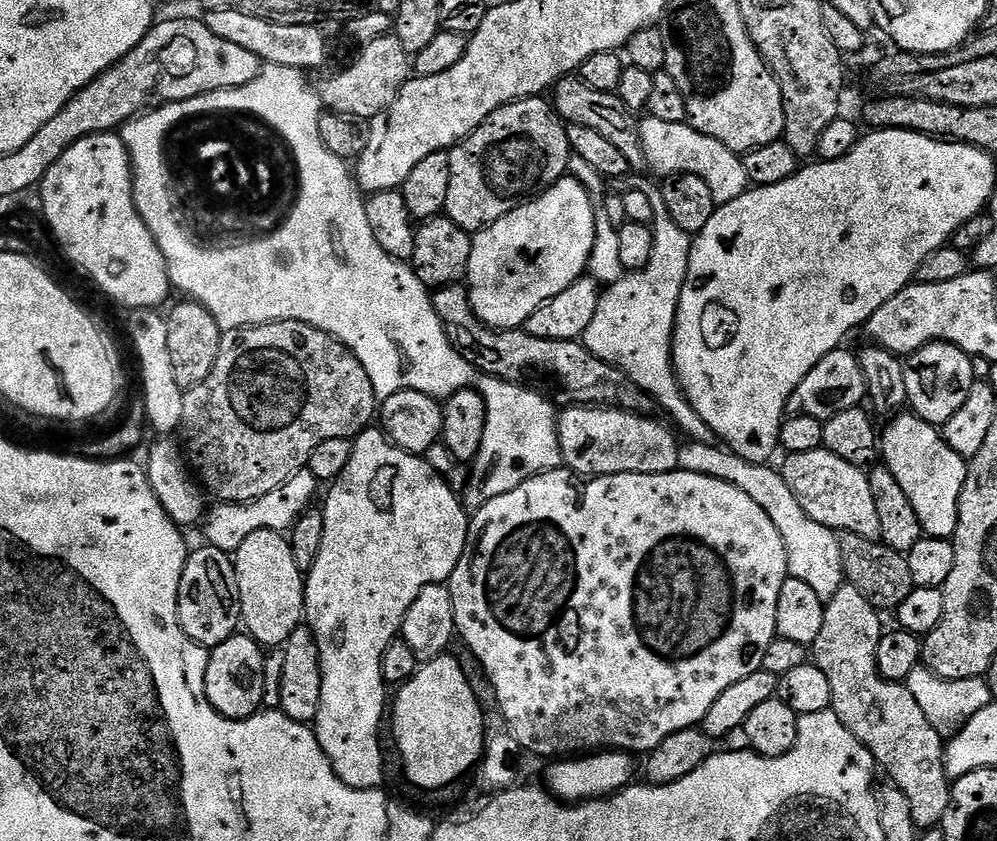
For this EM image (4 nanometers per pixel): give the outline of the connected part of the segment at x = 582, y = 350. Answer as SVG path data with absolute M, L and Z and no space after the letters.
M451 284L432 292L432 305L442 318L442 326L452 347L462 354L477 373L493 376L511 384L522 384L539 390L560 406L603 406L652 416L658 405L620 368L599 360L580 340L550 342L550 338L534 338L523 328L501 330L484 324L470 306L467 287Z

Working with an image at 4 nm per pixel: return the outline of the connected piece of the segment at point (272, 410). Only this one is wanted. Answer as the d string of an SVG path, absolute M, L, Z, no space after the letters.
M279 320L269 324L252 324L248 328L235 328L224 332L218 346L218 362L214 362L214 370L210 370L210 378L206 382L198 382L198 386L187 389L182 402L182 422L178 429L178 440L182 451L190 465L191 471L198 477L199 483L209 493L217 496L216 500L225 504L244 504L260 499L271 491L278 490L292 476L307 469L310 454L314 454L314 446L318 442L327 442L329 438L346 438L352 440L369 427L378 416L378 397L376 387L370 382L362 362L340 340L335 340L328 332L318 330L306 322Z

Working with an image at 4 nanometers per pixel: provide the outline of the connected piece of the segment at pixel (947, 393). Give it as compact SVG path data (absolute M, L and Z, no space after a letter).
M937 342L922 346L922 350L913 352L907 357L904 365L906 394L911 411L937 426L943 426L950 418L954 418L954 413L961 408L962 402L966 402L977 379L972 364L974 365L973 357L953 344Z

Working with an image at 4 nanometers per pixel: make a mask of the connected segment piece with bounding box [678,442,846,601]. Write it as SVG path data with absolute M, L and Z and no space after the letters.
M684 442L680 444L678 469L690 474L706 474L710 478L718 478L722 482L730 482L738 486L745 494L750 494L766 514L778 526L778 534L782 534L782 542L786 546L789 577L798 582L806 582L806 586L814 589L818 598L828 601L844 587L844 571L842 570L842 550L838 550L838 535L833 529L822 526L822 522L814 522L802 510L798 498L794 498L794 490L786 486L783 475L776 472L768 464L751 464L738 454L729 452L716 444L698 444Z

